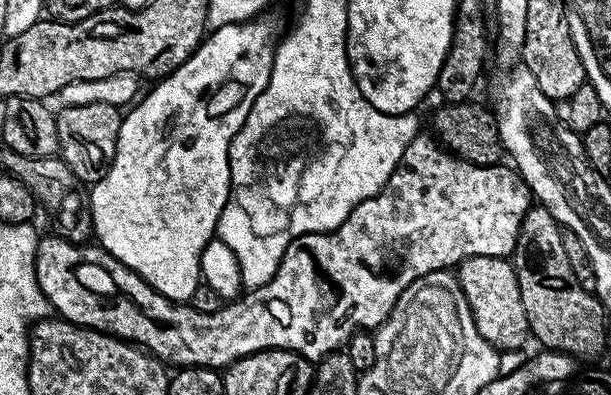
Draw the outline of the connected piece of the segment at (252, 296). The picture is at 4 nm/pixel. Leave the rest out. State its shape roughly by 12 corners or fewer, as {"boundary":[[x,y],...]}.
{"boundary":[[411,139],[338,229],[214,313],[93,243],[38,240],[56,316],[173,367],[310,359],[415,279],[508,258],[515,168]]}

